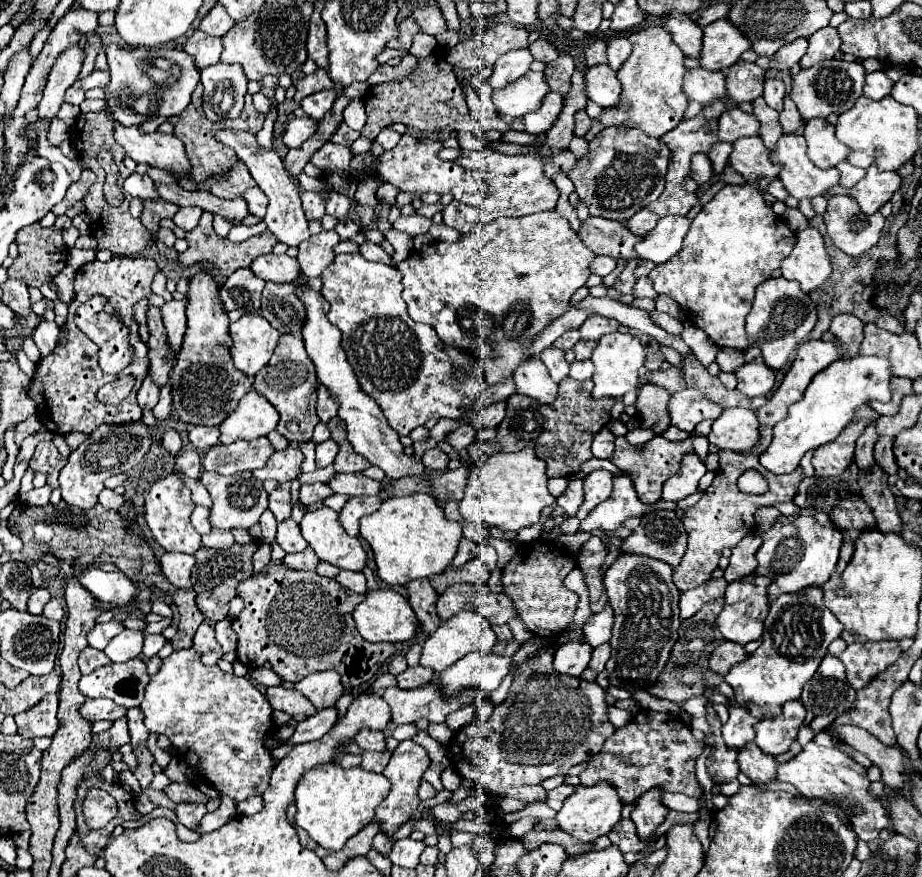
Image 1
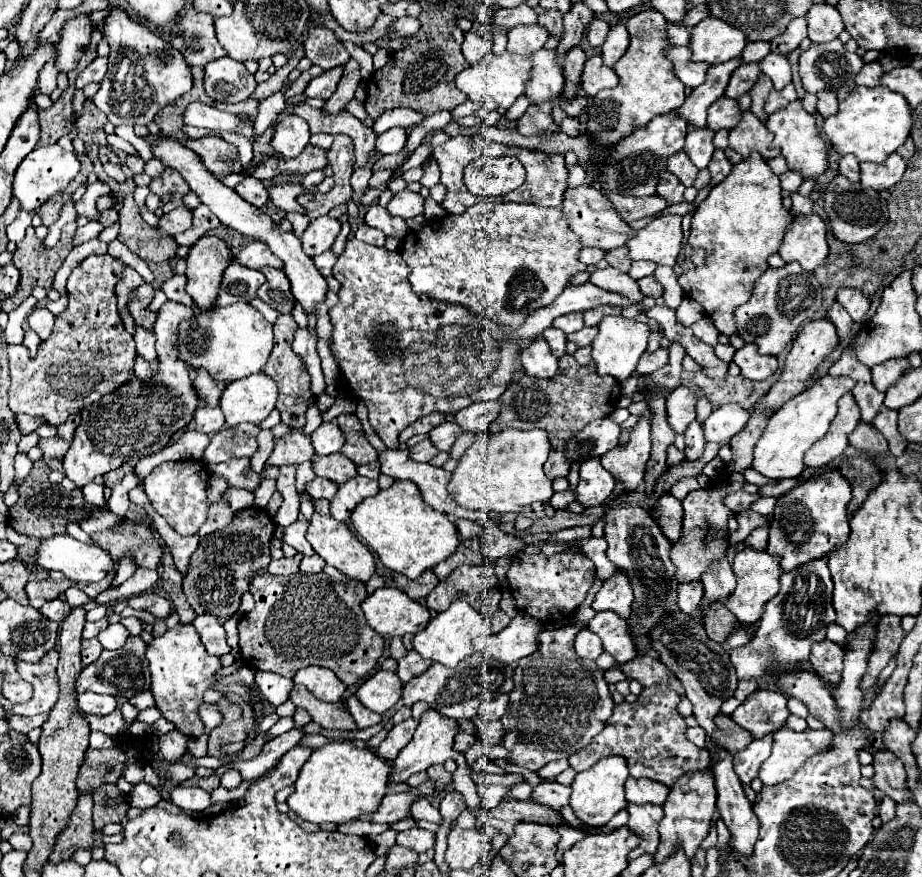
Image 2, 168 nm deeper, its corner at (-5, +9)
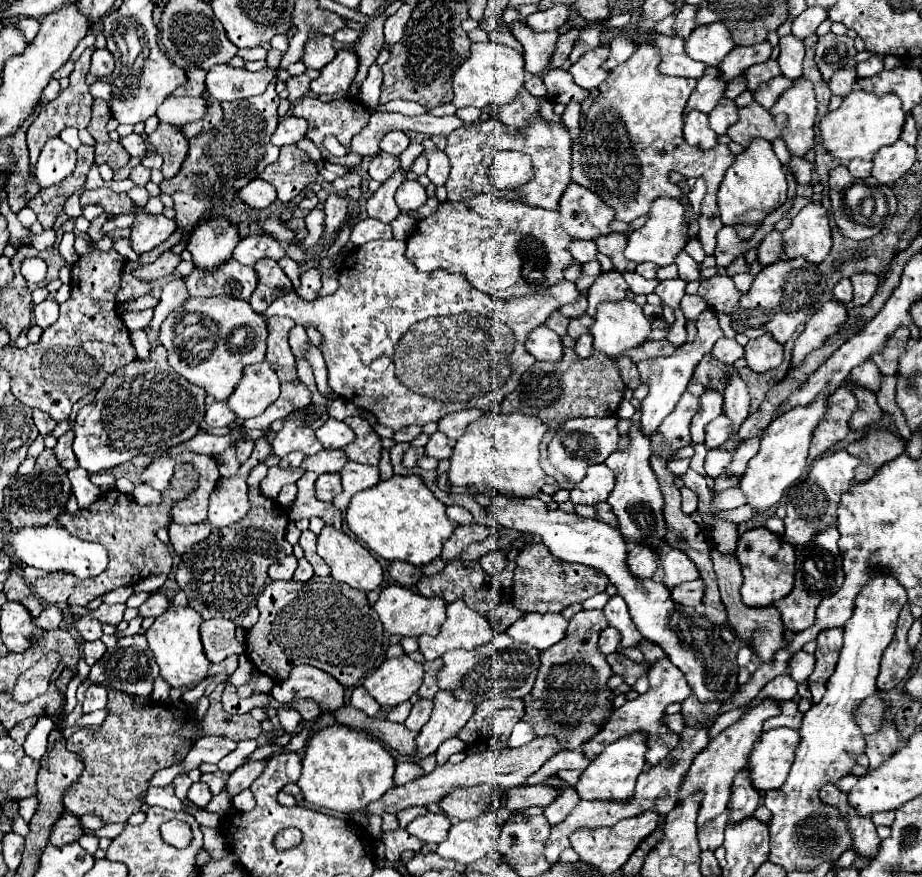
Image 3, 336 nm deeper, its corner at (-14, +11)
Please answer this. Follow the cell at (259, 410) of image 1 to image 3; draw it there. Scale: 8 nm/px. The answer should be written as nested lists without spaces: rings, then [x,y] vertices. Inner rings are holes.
[[[267,362],[249,366],[247,374],[239,386],[235,386],[235,392],[229,396],[227,404],[239,422],[261,416],[279,398],[279,386],[281,382]]]

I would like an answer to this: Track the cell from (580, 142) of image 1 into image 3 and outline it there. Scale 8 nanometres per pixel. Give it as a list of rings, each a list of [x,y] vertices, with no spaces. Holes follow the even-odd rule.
[[[571,102],[567,104],[567,110],[563,112],[563,122],[567,128],[579,128],[579,118],[581,118],[581,104]]]

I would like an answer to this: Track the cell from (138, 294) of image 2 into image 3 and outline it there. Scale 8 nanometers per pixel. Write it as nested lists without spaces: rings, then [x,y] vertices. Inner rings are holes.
[[[125,272],[121,278],[121,290],[117,292],[117,300],[119,302],[127,302],[127,300],[137,300],[139,296],[145,296],[151,292],[151,286],[147,280],[139,280],[133,274]]]

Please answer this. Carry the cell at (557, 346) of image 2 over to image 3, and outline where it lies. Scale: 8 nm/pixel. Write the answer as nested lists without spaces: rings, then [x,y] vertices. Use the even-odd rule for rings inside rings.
[[[555,312],[555,314],[551,314],[551,320],[547,320],[545,322],[555,334],[559,334],[559,336],[565,336],[567,334],[567,326],[569,326],[569,320],[567,318],[563,318],[563,314],[559,314],[559,312]]]

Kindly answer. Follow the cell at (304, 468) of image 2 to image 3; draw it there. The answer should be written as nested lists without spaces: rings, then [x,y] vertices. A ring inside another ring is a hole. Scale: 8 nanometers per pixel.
[[[305,472],[299,480],[297,480],[297,496],[291,504],[291,518],[293,520],[301,520],[301,518],[313,518],[319,516],[325,520],[325,524],[333,524],[335,528],[341,528],[343,524],[343,514],[339,510],[335,510],[333,504],[327,502],[319,502],[313,494],[313,486],[315,486],[317,474],[315,472]]]

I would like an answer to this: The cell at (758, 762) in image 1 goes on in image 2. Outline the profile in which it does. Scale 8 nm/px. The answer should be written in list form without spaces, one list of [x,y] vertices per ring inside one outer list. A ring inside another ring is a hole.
[[[720,712],[714,718],[714,722],[716,722],[718,730],[712,734],[712,740],[720,742],[722,748],[726,748],[728,752],[732,752],[732,754],[740,752],[740,750],[744,750],[752,742],[752,734],[746,732],[744,728],[740,728],[738,724],[734,724],[734,720],[730,716]]]

